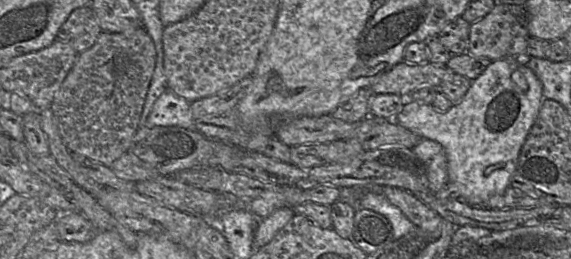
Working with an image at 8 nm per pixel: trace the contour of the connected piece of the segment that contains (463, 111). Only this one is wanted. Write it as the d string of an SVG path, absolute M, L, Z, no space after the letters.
M500 59L491 61L485 71L471 82L463 99L447 111L438 111L431 104L406 98L395 121L420 139L430 139L441 144L447 157L449 182L460 187L460 198L457 200L483 208L491 196L503 194L510 186L519 153L538 116L542 101L542 84L534 72L513 59Z

